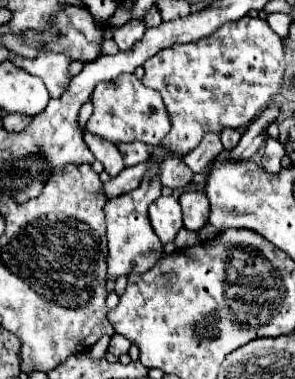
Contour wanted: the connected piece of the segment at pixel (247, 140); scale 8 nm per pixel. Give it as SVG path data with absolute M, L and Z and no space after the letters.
M268 106L250 126L248 130L242 134L242 140L238 142L238 146L234 150L228 152L230 160L248 160L252 158L260 146L266 140L266 128L270 122L274 122L278 116L278 106Z

